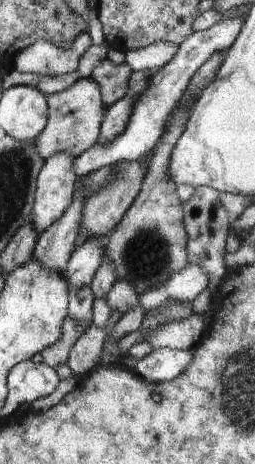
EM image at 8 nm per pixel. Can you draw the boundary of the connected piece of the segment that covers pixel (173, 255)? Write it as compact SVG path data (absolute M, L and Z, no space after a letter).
M184 104L171 111L165 132L149 161L140 193L104 239L102 263L110 262L114 266L117 279L131 283L138 295L164 284L171 275L182 271L191 263L187 252L188 235L182 221L182 201L179 199L178 187L169 180L168 171L170 156L185 130L189 115L189 109Z

